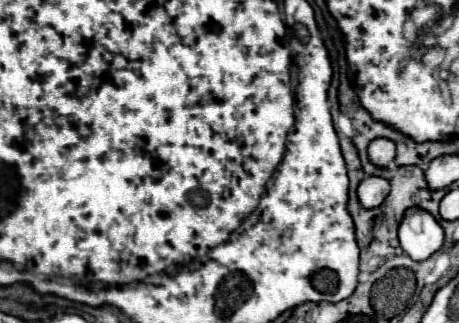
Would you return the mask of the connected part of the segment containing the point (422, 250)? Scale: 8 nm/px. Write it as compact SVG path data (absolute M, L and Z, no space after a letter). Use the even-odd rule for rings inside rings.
M423 209L405 213L399 225L399 241L413 261L425 261L443 245L443 227Z

